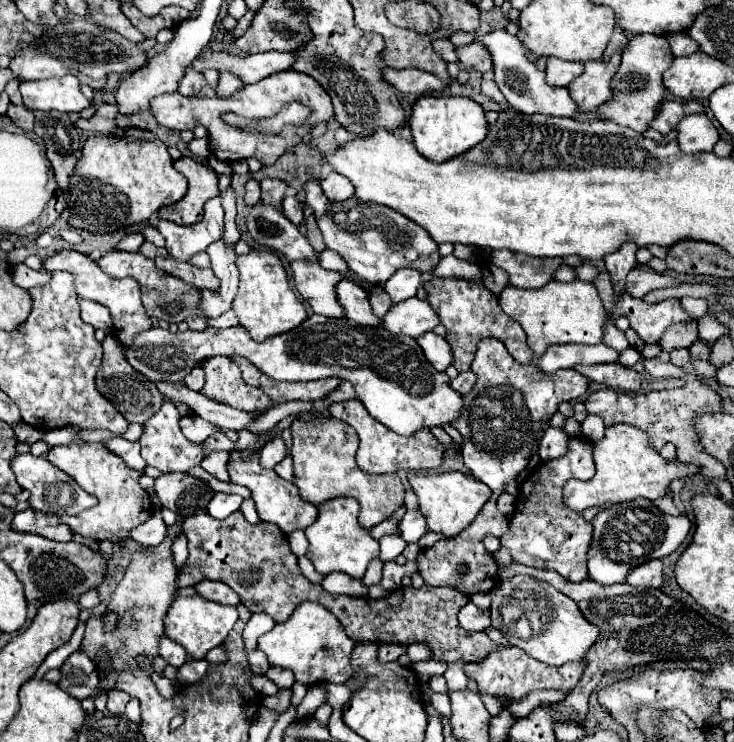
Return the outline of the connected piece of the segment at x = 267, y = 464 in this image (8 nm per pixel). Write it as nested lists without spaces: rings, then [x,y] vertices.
[[[281,436],[272,439],[264,448],[261,449],[259,454],[259,461],[262,467],[274,469],[276,463],[280,463],[287,455],[286,443]]]

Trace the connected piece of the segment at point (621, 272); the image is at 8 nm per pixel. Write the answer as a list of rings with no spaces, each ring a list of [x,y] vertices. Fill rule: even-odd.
[[[626,243],[620,251],[606,255],[606,271],[610,273],[612,279],[612,287],[616,287],[616,291],[624,293],[624,283],[626,283],[626,275],[636,267],[636,245]]]

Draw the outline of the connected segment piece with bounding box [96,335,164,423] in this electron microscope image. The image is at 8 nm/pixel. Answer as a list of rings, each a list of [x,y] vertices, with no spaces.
[[[108,335],[102,343],[104,347],[104,357],[102,357],[102,365],[100,371],[96,375],[96,389],[130,421],[130,423],[146,423],[162,405],[162,397],[156,391],[156,385],[148,379],[144,379],[144,375],[140,375],[138,371],[134,371],[130,367],[130,363],[124,357],[124,347],[112,337]]]

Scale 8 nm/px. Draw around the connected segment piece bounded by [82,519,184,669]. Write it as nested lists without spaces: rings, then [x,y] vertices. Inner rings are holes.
[[[178,519],[176,525],[168,527],[166,539],[156,545],[156,547],[146,547],[144,551],[138,551],[128,569],[124,579],[118,583],[108,609],[118,613],[118,627],[112,633],[106,633],[102,629],[102,621],[90,617],[86,621],[86,633],[84,633],[84,641],[82,641],[82,649],[88,653],[90,659],[94,659],[94,663],[98,663],[98,649],[104,647],[108,651],[110,663],[116,669],[126,669],[126,667],[138,667],[136,665],[136,655],[146,655],[150,661],[158,655],[158,637],[164,633],[164,615],[168,611],[168,607],[172,605],[172,601],[176,599],[174,591],[176,591],[176,567],[174,567],[174,557],[172,557],[172,543],[176,539],[176,535],[184,535],[182,531],[182,523],[184,519]]]

